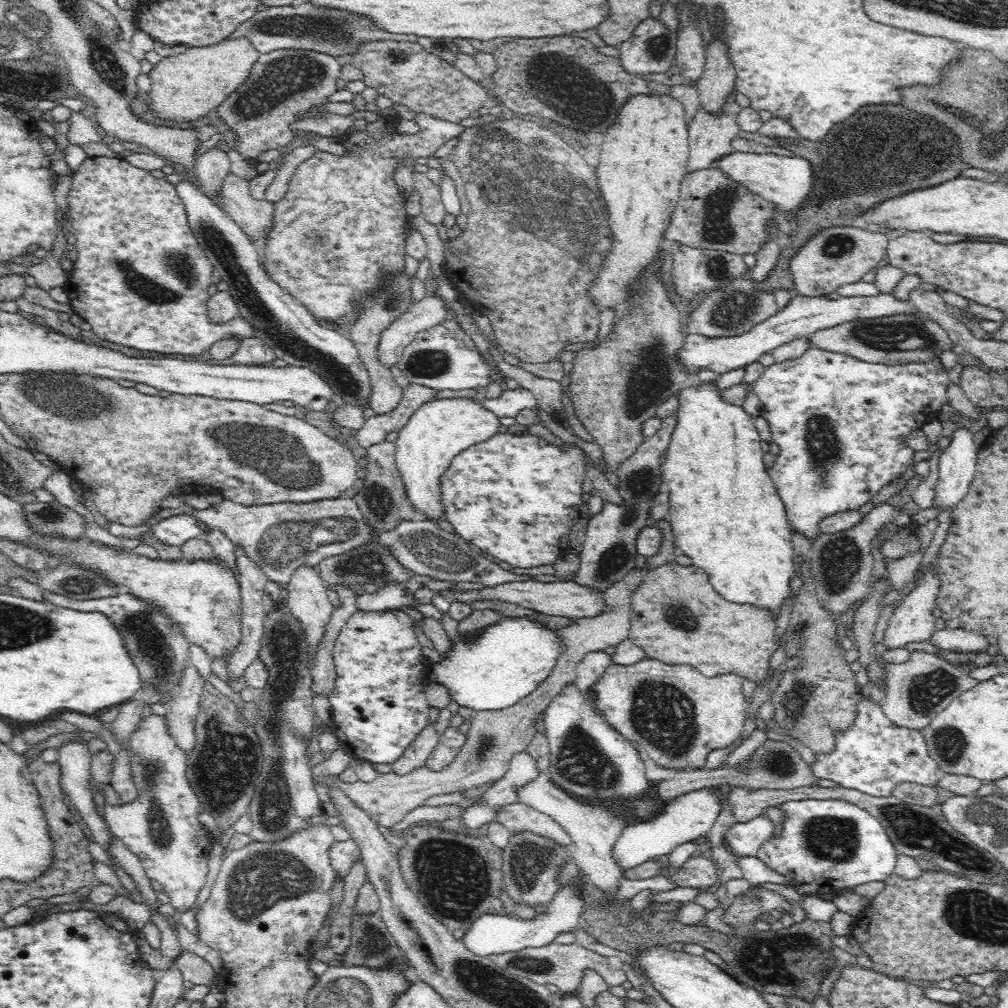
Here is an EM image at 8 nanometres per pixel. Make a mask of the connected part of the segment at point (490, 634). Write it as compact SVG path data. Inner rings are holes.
M502 619L495 625L486 627L471 641L458 641L441 663L429 663L430 676L426 680L439 681L451 695L453 704L466 704L470 708L498 708L504 704L510 704L516 696L528 692L538 680L542 680L552 666L552 660L556 656L553 632L538 623L528 619Z

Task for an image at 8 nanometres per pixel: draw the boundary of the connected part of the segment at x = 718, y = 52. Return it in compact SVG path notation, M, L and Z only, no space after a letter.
M710 44L705 47L704 56L703 74L694 87L698 92L700 109L708 115L719 117L734 91L733 69L730 68L729 61L724 60L724 50L720 46Z

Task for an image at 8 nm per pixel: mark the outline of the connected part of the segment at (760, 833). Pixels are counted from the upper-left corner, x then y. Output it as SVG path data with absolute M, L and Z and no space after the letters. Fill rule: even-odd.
M758 815L746 822L739 820L726 830L722 844L734 858L749 856L752 857L760 840L770 832L773 823Z

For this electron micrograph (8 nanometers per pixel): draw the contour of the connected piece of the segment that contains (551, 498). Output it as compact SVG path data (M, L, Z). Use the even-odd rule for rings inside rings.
M525 431L520 435L512 433L492 434L492 436L485 437L484 440L477 441L476 444L469 445L468 448L460 450L453 456L452 460L448 462L447 468L441 473L441 498L445 509L445 518L454 527L456 533L464 540L474 544L477 549L482 550L486 555L497 558L499 561L508 563L512 567L519 567L524 569L539 567L541 565L551 565L557 559L564 557L569 550L569 540L566 536L571 532L576 519L580 516L580 505L583 504L581 495L586 490L585 481L586 470L586 455L580 446L576 444L564 443L562 446L556 446L548 440L544 440L536 434L530 434Z

